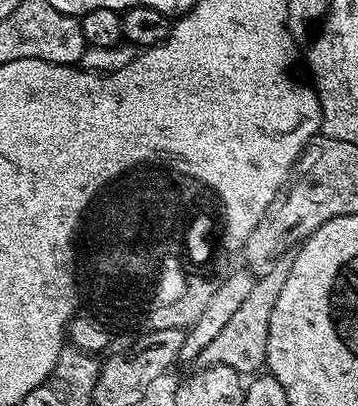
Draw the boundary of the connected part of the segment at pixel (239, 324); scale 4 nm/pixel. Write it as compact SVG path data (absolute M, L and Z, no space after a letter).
M276 258L271 268L256 278L253 293L249 293L246 301L238 307L237 313L233 313L231 320L225 324L225 329L221 329L221 334L209 345L205 345L205 349L201 349L197 360L200 368L229 365L229 369L233 369L238 375L251 377L266 364L269 317L273 313L273 305L277 305L277 296L280 295L291 268L291 259L283 258Z

